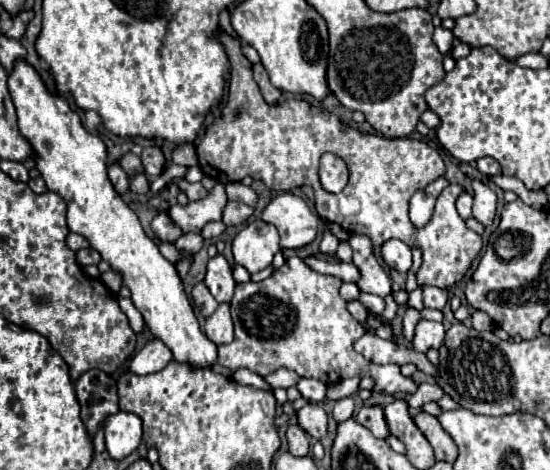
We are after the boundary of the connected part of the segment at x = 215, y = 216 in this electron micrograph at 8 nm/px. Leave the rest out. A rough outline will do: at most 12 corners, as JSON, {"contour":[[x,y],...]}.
{"contour":[[224,183],[204,199],[168,209],[182,233],[198,233],[220,221],[226,205]]}

